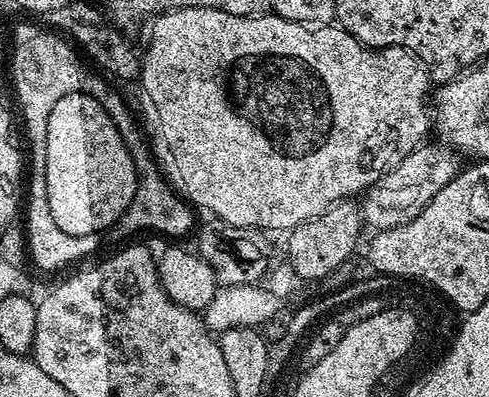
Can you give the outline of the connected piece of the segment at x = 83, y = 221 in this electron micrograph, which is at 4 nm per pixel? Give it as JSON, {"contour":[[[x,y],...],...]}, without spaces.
{"contour":[[[70,93],[57,99],[53,111],[49,111],[47,141],[45,183],[48,184],[53,223],[57,223],[57,227],[61,227],[61,231],[66,231],[69,235],[82,237],[94,233],[102,234],[103,229],[110,230],[129,207],[137,184],[135,164],[113,119],[109,119],[107,111],[97,99],[85,93]]]}

